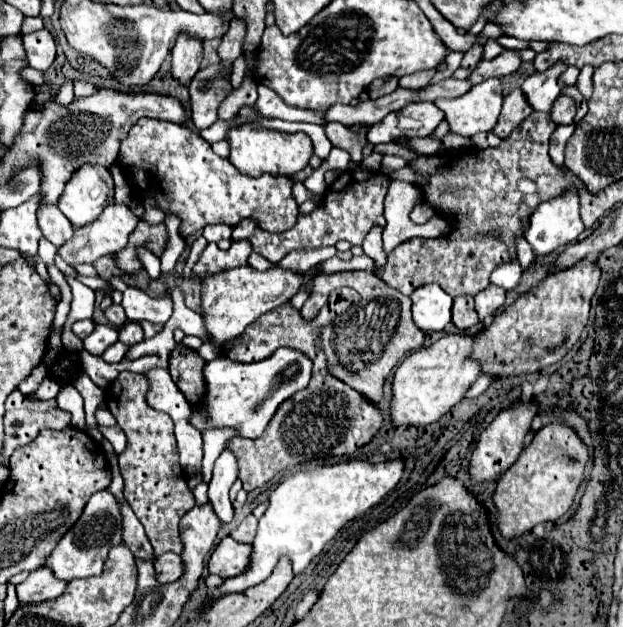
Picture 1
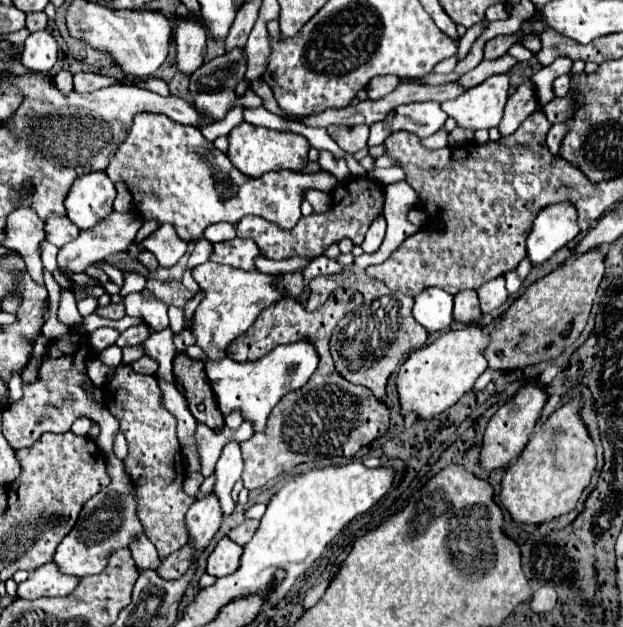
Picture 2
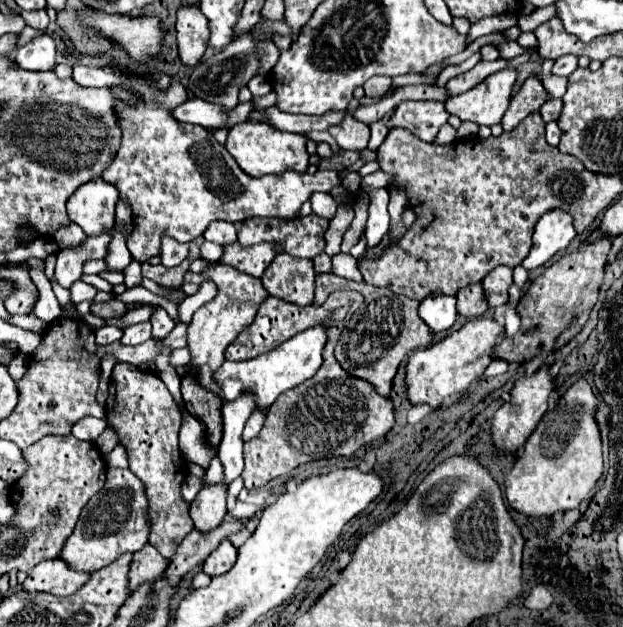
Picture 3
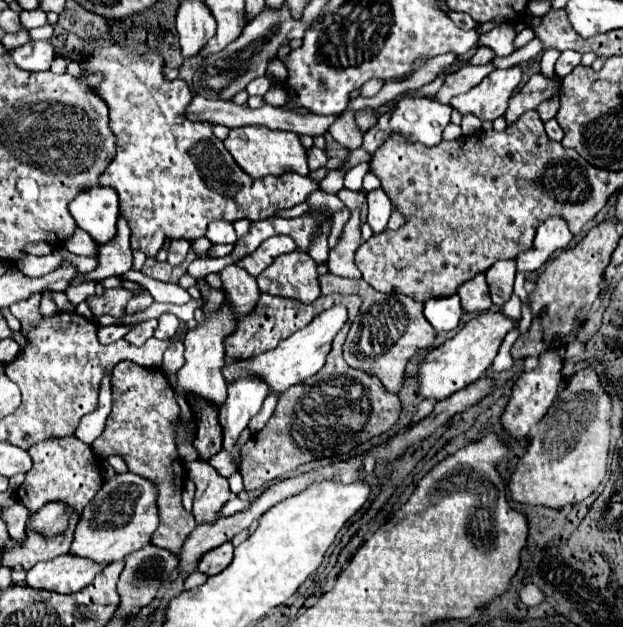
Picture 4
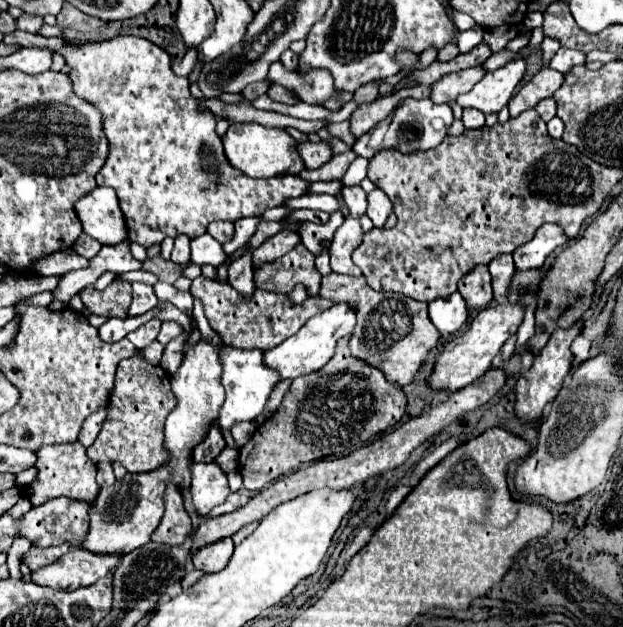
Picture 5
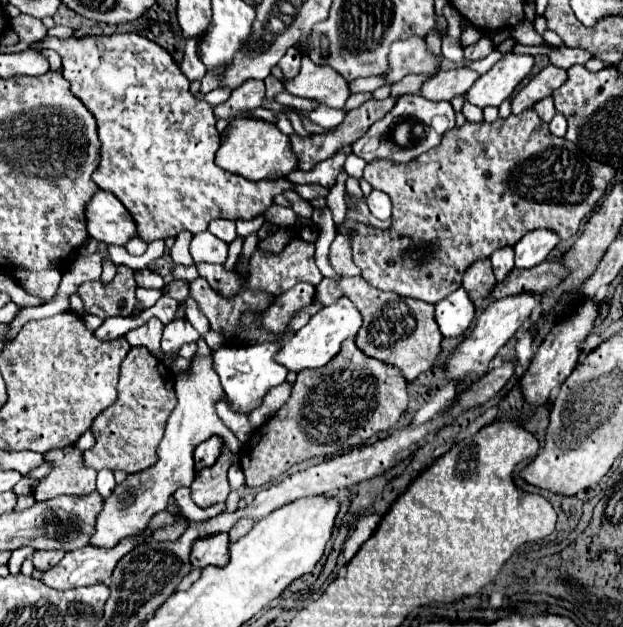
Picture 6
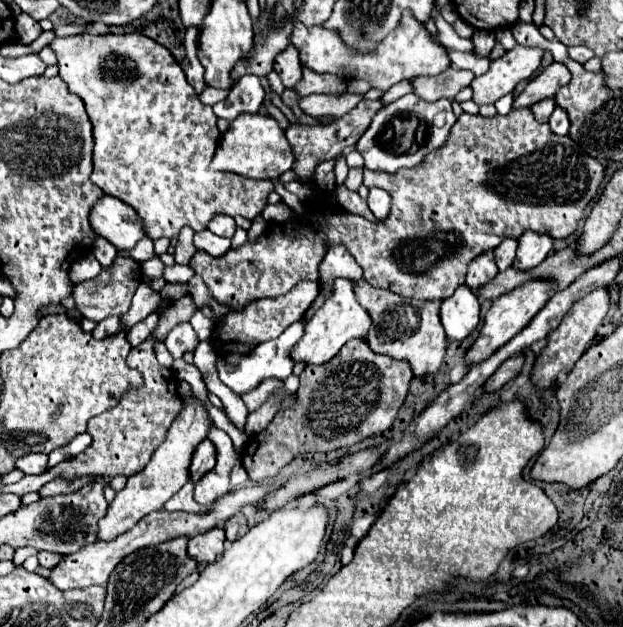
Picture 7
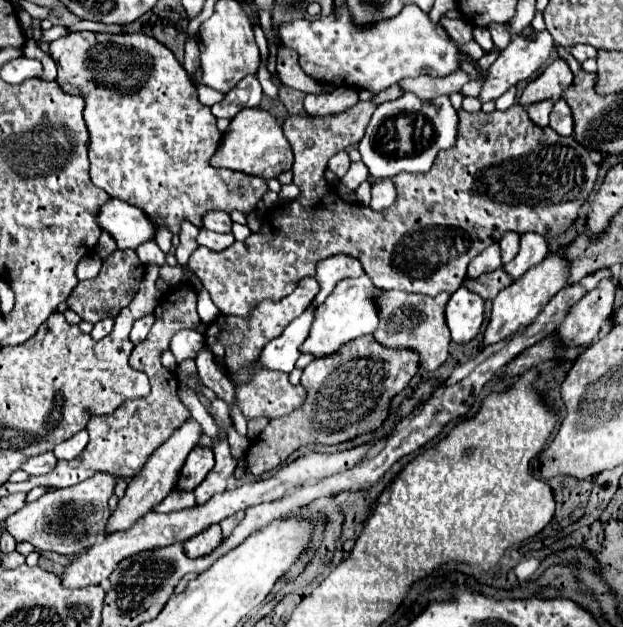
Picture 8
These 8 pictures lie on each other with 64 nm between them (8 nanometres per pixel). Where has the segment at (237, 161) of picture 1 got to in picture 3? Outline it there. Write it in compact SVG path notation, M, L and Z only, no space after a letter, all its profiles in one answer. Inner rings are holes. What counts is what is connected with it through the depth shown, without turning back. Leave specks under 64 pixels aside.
M242 122L236 124L228 132L226 150L234 156L238 166L250 176L264 174L282 174L286 170L306 172L308 170L308 152L306 152L306 136L296 136L292 132L280 132L270 124L262 122Z

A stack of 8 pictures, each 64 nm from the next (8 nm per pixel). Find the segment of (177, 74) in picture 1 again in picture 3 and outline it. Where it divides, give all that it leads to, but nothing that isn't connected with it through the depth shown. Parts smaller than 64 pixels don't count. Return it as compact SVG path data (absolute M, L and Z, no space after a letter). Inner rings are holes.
M184 6L178 10L176 32L178 32L178 54L182 64L196 66L202 60L210 38L208 20L198 6Z

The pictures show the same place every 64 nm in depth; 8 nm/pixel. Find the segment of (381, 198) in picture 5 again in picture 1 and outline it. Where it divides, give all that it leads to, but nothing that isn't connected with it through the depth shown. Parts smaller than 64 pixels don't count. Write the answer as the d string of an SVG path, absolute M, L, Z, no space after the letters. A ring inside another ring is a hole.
M372 228L368 232L362 248L364 248L364 254L374 260L374 270L384 268L384 264L386 264L386 252L382 248L382 228Z

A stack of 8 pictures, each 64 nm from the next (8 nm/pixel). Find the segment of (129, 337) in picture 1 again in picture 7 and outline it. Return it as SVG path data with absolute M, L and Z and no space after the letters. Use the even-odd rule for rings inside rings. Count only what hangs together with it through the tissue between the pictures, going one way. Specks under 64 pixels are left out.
M150 314L146 316L142 322L134 324L128 332L126 332L126 340L132 344L132 346L138 346L142 344L144 340L148 340L148 336L152 336L152 332L156 330L156 324L158 324L158 314ZM158 342L155 345L155 353L160 365L166 368L172 367L174 358L172 358L171 354L166 349L164 343Z

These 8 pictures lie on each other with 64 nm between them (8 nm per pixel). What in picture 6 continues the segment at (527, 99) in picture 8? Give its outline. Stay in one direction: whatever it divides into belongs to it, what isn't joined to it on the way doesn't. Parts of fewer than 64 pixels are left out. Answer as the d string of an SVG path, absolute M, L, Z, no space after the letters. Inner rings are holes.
M546 66L542 72L538 72L510 102L512 114L520 114L528 108L532 108L538 100L552 96L556 88L560 88L566 82L566 72L556 68L556 66Z

